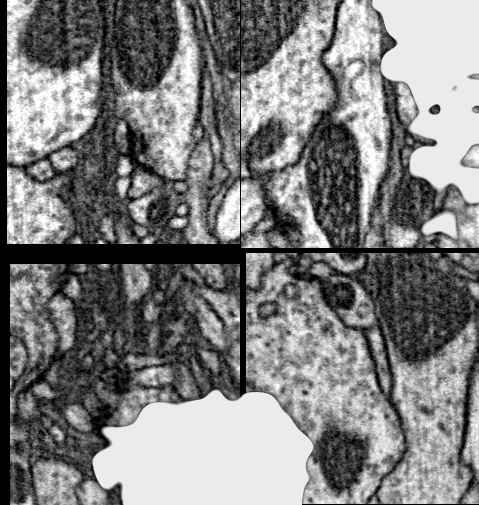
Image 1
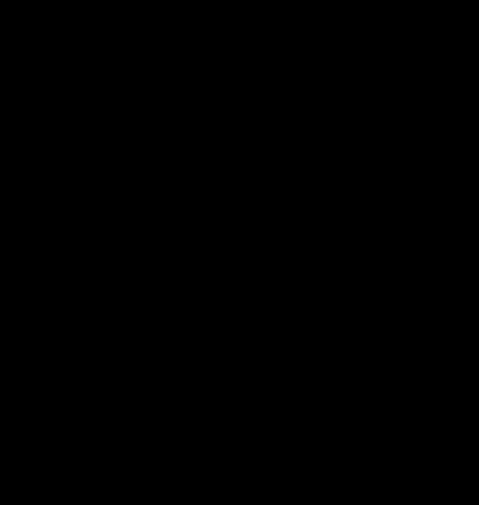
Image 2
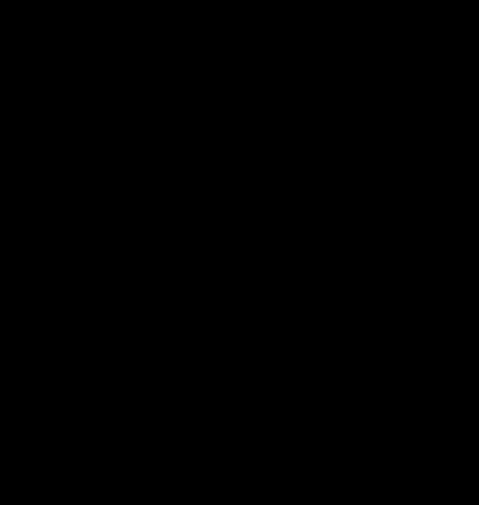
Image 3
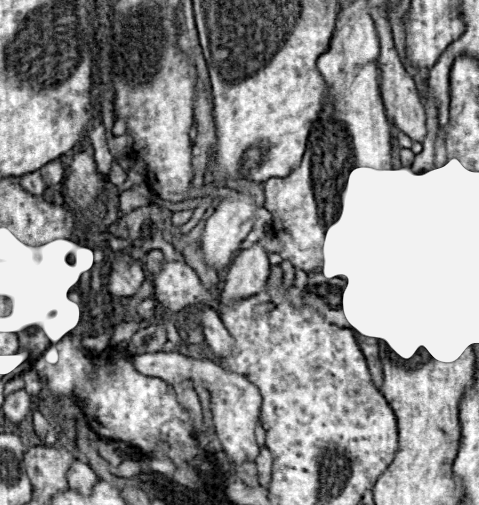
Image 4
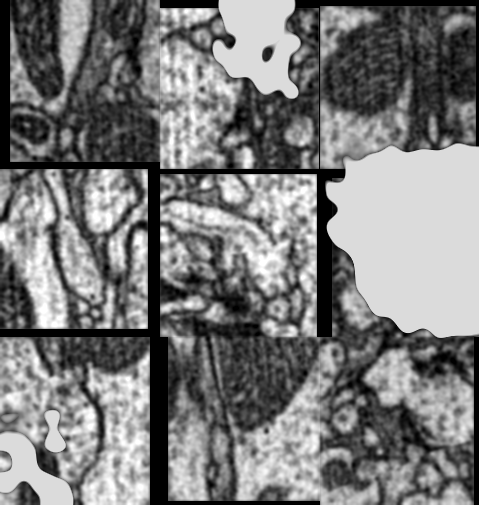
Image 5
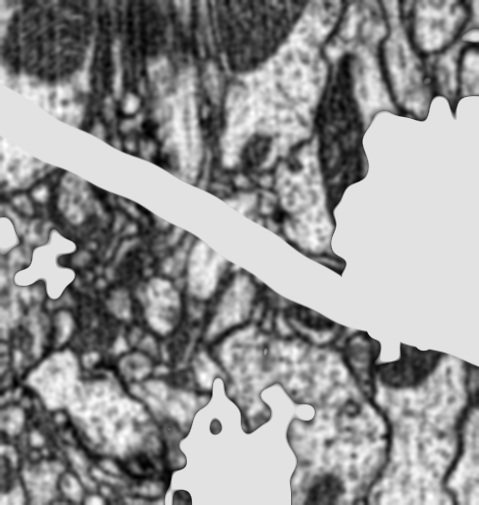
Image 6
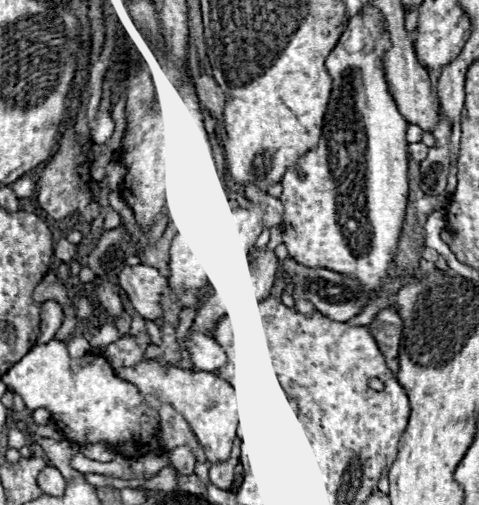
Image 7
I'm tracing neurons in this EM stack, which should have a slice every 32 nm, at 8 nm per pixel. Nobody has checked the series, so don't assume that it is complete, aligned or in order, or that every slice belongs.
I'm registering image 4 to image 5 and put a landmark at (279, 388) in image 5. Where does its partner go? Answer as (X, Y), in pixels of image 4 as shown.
(263, 47)

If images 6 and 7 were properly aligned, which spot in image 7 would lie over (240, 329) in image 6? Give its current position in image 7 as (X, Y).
(264, 299)

